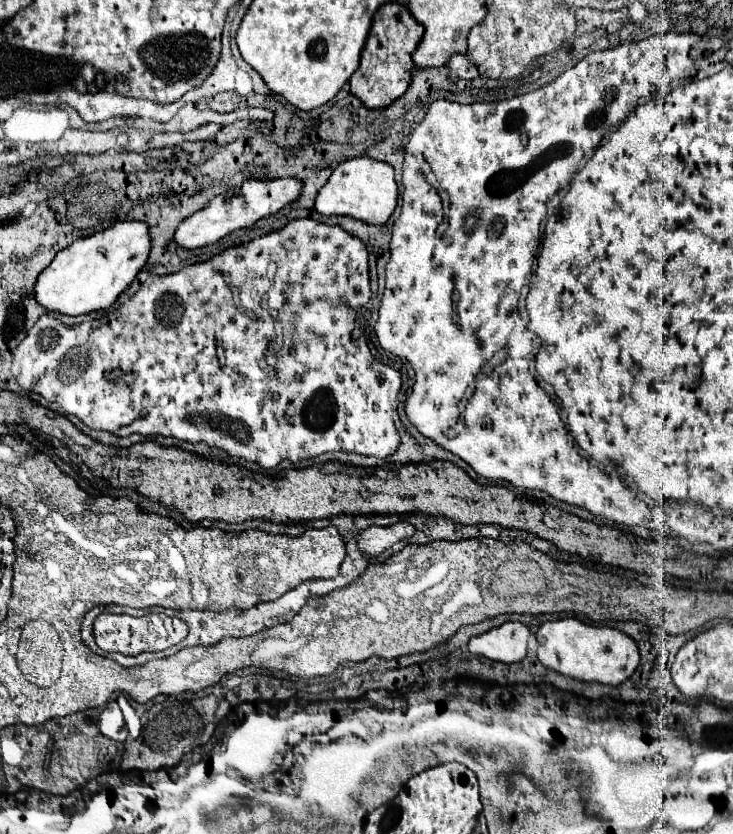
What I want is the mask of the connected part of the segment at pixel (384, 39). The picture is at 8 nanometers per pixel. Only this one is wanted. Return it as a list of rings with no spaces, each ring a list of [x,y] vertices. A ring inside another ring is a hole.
[[[397,2],[383,4],[373,18],[369,38],[361,52],[361,64],[351,76],[351,94],[357,96],[367,108],[387,108],[393,100],[399,100],[411,84],[413,72],[413,50],[417,50],[423,36],[423,26],[415,22],[407,6]]]

